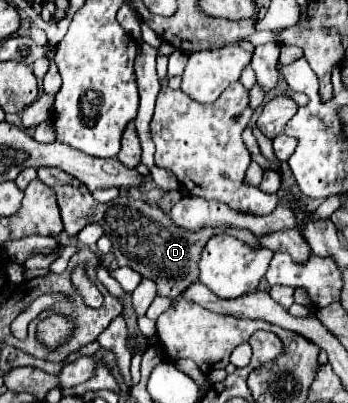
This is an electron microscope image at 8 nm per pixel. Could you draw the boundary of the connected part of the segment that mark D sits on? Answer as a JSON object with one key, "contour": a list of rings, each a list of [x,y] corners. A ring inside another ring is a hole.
{"contour":[[[39,168],[39,180],[51,186],[57,192],[57,202],[61,208],[65,232],[69,236],[77,236],[81,228],[87,224],[101,224],[109,240],[113,242],[113,254],[119,266],[129,266],[141,274],[141,278],[149,278],[157,284],[157,295],[167,298],[179,298],[181,290],[187,290],[191,282],[199,280],[197,262],[205,242],[211,236],[221,234],[219,228],[203,228],[203,230],[181,230],[173,226],[173,220],[153,204],[143,200],[133,200],[129,196],[119,196],[107,204],[97,202],[89,188],[73,178],[71,174],[57,168]]]}

